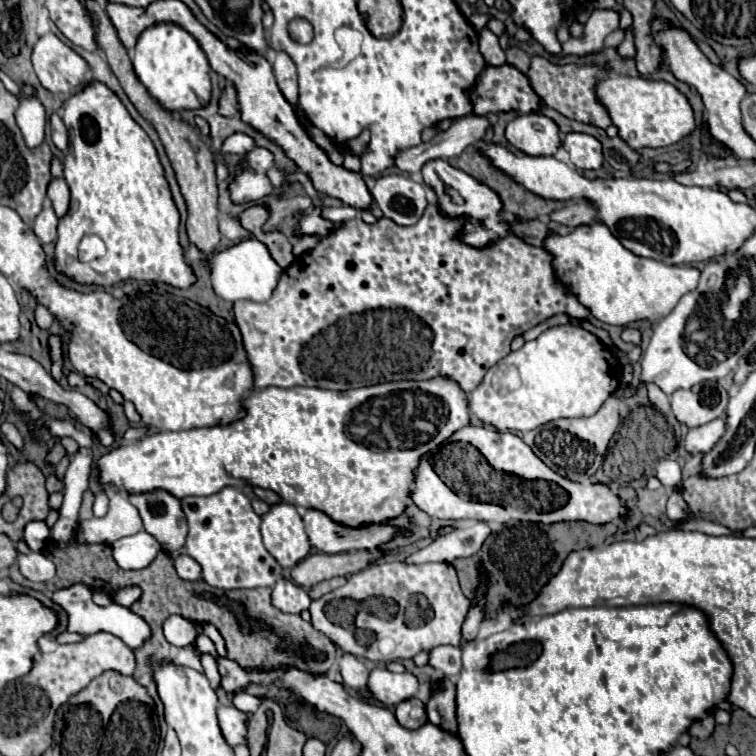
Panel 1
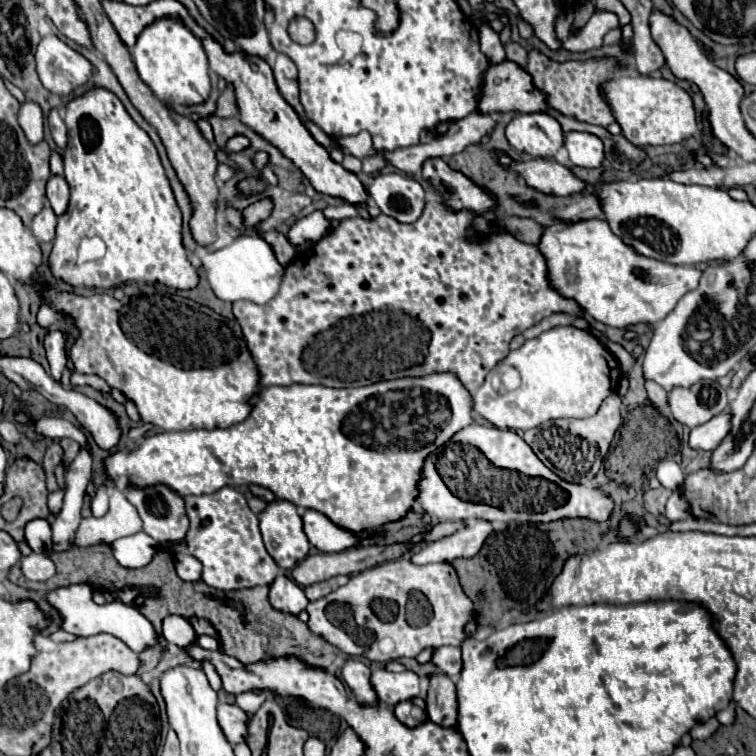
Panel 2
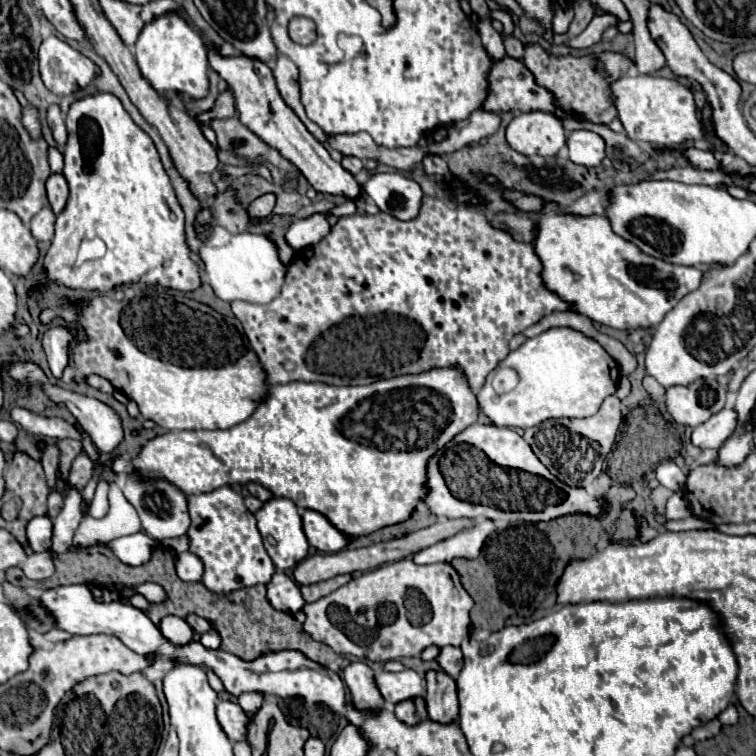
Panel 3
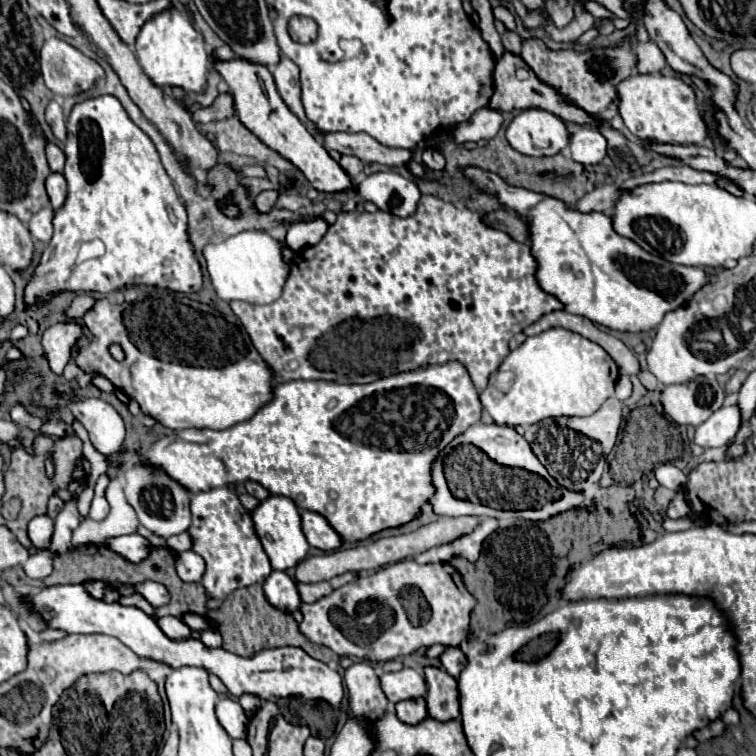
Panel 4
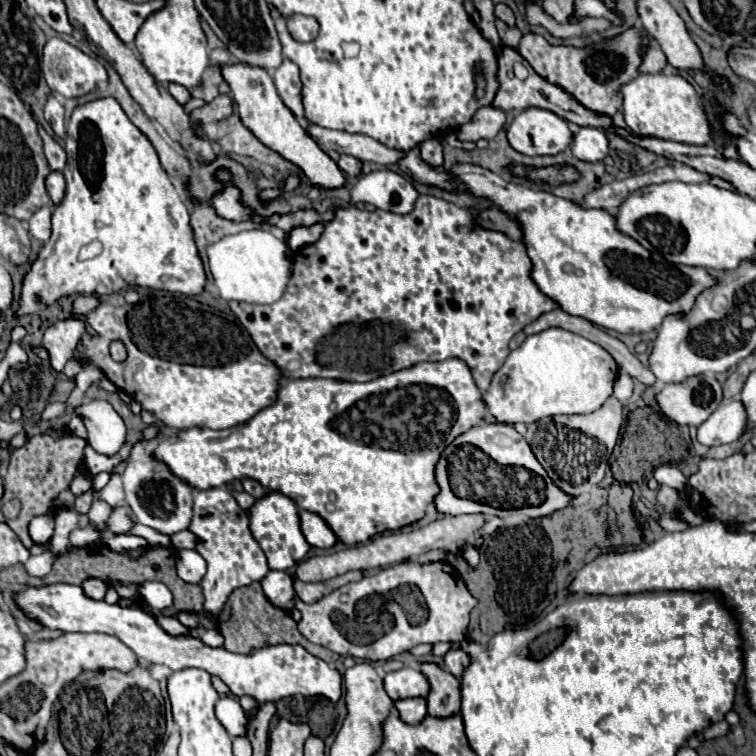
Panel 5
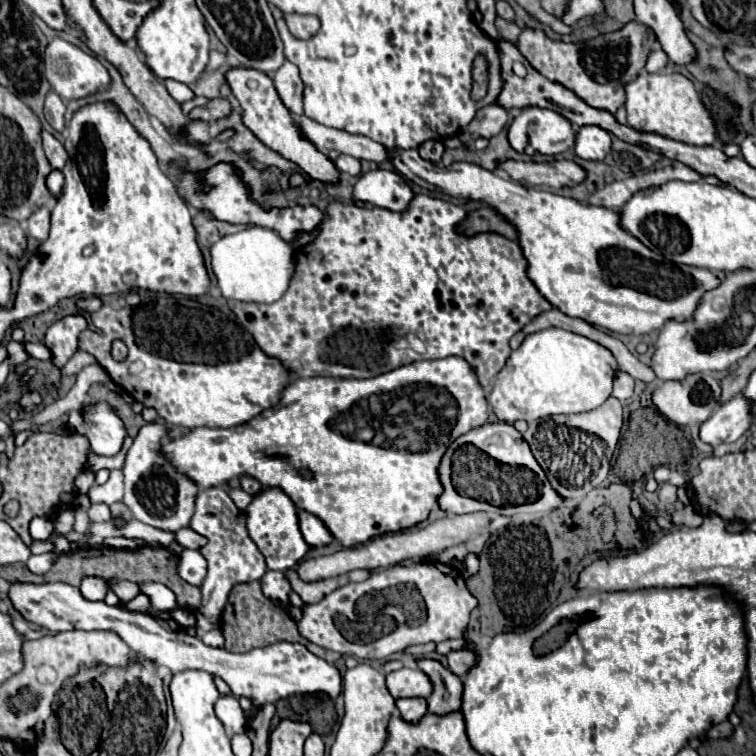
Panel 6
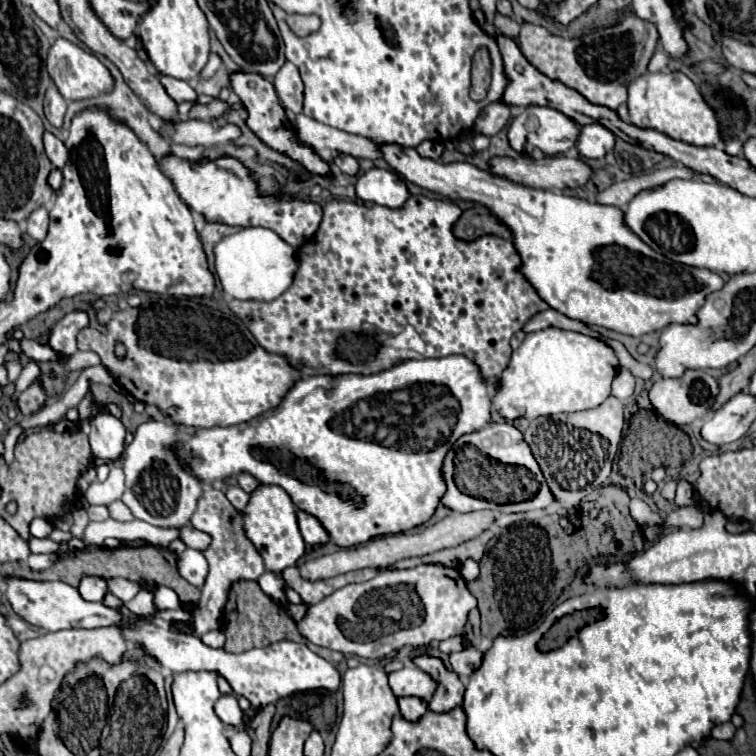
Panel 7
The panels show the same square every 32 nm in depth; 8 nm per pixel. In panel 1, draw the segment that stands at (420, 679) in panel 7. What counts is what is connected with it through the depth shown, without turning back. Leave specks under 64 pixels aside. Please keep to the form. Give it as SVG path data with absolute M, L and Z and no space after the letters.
M374 668L368 678L368 688L380 704L392 708L418 694L418 680L410 672L394 674L386 668Z

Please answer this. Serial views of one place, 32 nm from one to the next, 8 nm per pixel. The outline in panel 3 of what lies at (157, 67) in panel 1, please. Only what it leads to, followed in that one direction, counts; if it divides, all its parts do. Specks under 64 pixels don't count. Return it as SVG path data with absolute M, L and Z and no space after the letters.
M166 12L148 22L134 44L134 56L144 78L160 94L202 98L208 94L208 52L202 36L190 26L188 18L180 14L182 12Z

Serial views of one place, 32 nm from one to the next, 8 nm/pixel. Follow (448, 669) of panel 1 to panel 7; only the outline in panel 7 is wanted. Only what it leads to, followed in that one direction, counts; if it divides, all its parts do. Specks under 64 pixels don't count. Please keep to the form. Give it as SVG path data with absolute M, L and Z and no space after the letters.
M468 646L468 648L464 648L462 652L450 654L450 664L452 664L454 672L456 672L462 680L468 680L468 676L470 676L476 668L480 668L482 656L484 656L484 654L482 654L480 650Z

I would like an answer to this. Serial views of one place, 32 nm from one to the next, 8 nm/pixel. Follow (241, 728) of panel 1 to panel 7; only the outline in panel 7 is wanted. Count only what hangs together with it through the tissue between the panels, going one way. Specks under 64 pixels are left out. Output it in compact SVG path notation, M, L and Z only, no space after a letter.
M220 696L216 706L214 706L218 718L224 722L224 724L232 724L232 726L242 726L244 724L244 718L242 718L242 710L238 706L238 700L234 696Z

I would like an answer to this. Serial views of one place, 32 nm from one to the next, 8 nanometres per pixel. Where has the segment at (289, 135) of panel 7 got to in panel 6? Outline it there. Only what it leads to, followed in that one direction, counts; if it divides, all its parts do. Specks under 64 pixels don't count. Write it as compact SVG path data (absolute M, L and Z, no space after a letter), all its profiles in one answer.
M232 68L226 74L228 84L234 92L234 96L240 102L240 108L244 112L242 120L244 124L256 134L256 138L260 138L268 148L280 152L284 158L296 162L310 178L322 180L322 182L338 182L338 172L334 168L334 162L328 160L324 154L320 154L314 144L310 144L302 134L298 124L290 118L288 108L282 104L282 100L278 98L278 92L270 80L270 76L266 76L260 70L248 70L248 68Z

